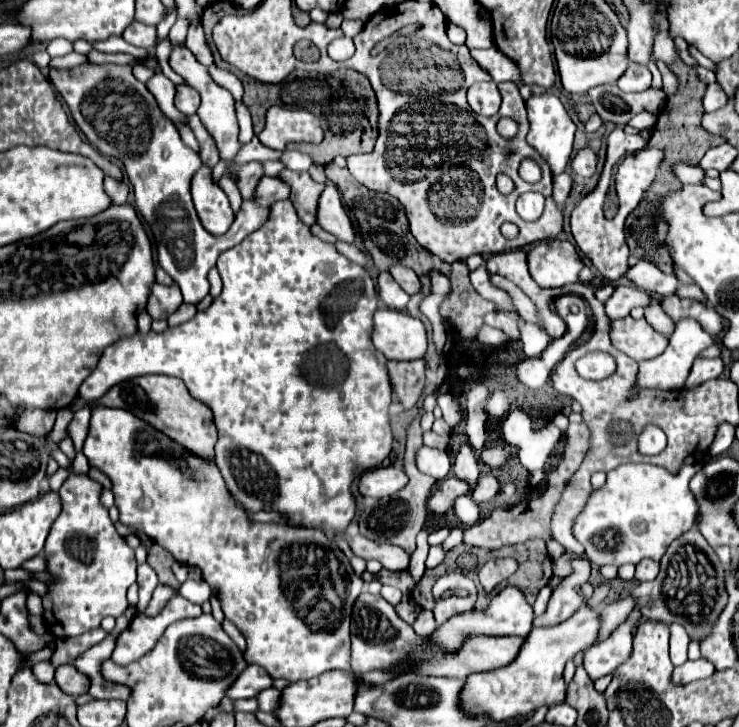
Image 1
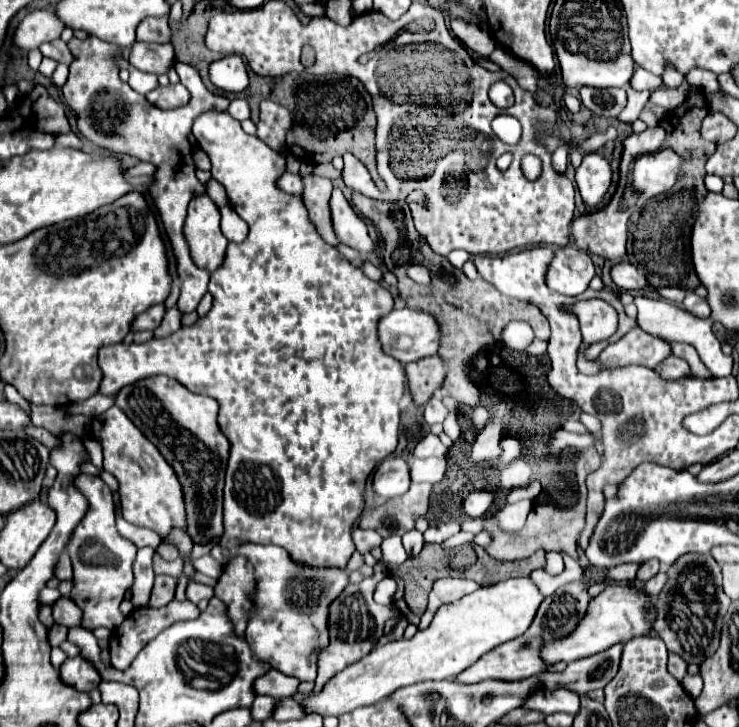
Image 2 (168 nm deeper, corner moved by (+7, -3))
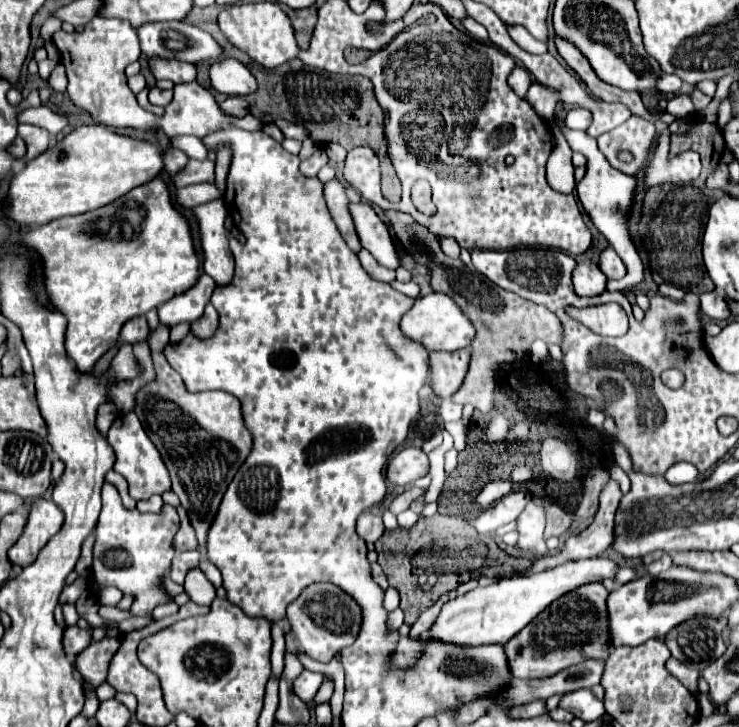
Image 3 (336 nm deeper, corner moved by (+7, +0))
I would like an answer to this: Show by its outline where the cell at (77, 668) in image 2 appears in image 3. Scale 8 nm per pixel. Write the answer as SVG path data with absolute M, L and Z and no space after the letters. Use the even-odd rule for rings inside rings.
M101 639L97 643L91 643L75 657L75 671L83 677L85 683L99 687L107 679L107 667L111 657L115 655L119 647L119 639Z

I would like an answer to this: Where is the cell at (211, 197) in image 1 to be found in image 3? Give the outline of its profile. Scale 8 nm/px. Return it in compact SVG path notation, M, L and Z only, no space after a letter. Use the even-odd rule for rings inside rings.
M215 199L197 205L193 215L199 225L203 271L211 275L217 285L225 285L233 277L233 255L229 249L229 231L225 227L227 207L223 199Z

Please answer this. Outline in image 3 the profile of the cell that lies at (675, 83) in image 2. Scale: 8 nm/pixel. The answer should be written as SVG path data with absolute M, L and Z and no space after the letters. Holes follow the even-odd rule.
M683 87L679 93L675 93L669 103L667 103L667 113L673 115L673 117L679 117L679 119L687 119L695 113L695 107L693 107L693 101L689 97L689 91L687 87Z

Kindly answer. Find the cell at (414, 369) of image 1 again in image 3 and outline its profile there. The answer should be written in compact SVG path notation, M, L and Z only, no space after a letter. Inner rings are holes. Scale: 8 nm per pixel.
M469 347L457 349L451 353L435 351L429 353L429 369L431 369L431 387L437 397L451 397L457 387L461 387L461 379L465 379L465 367L469 365Z

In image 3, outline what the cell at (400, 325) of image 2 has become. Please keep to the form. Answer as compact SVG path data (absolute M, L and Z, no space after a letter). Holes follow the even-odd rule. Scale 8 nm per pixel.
M429 293L415 299L413 307L401 317L399 329L407 339L421 343L427 351L455 351L467 347L475 335L473 325L469 323L469 319L465 319L461 309L447 295L441 293Z

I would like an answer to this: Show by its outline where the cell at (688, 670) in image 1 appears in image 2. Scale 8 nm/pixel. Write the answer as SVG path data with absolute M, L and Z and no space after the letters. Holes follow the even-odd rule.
M687 674L681 684L683 684L683 688L691 694L691 698L697 698L697 696L701 694L701 688L703 688L701 676L691 676L691 674Z

